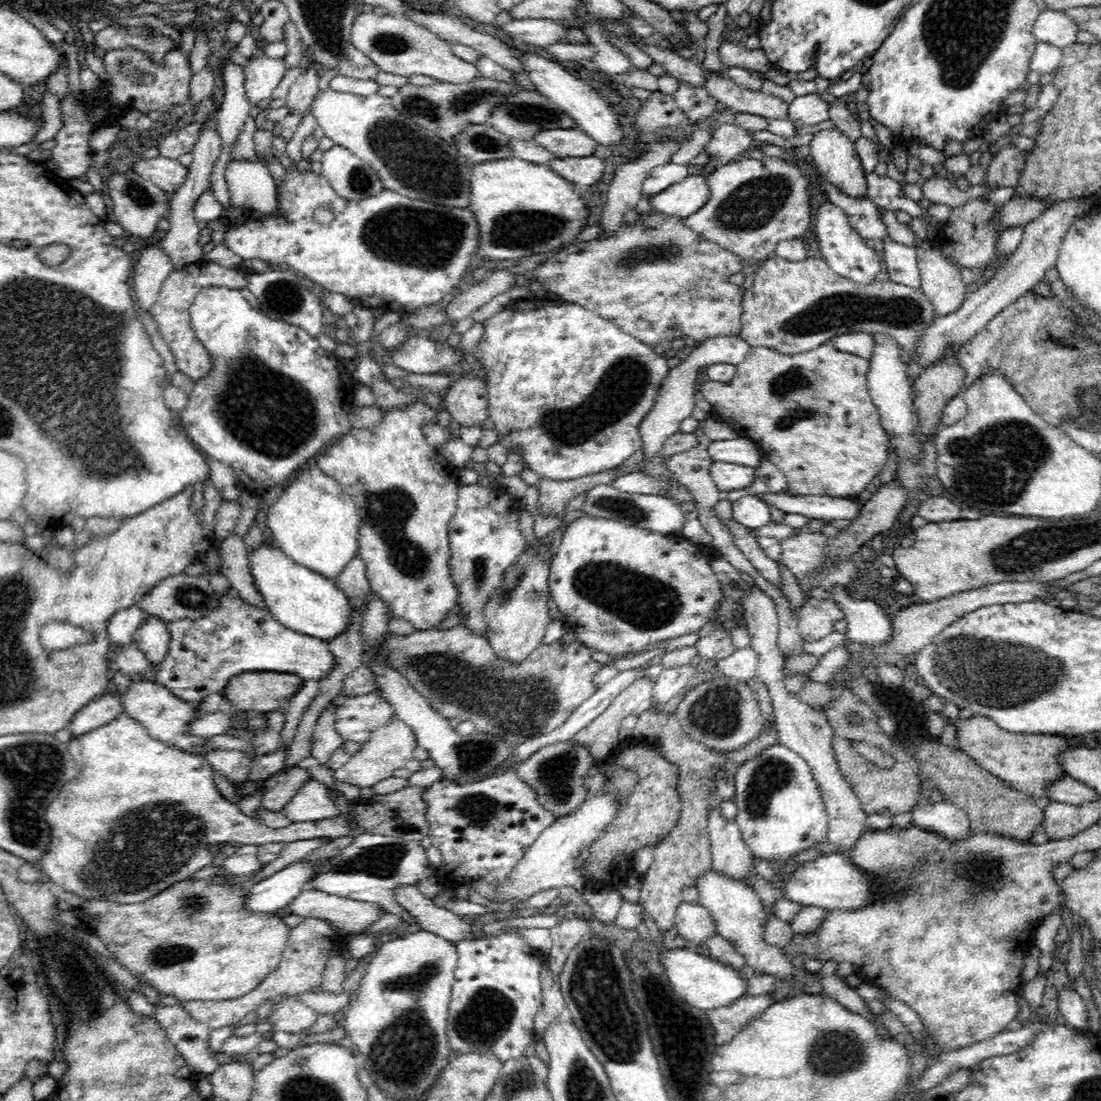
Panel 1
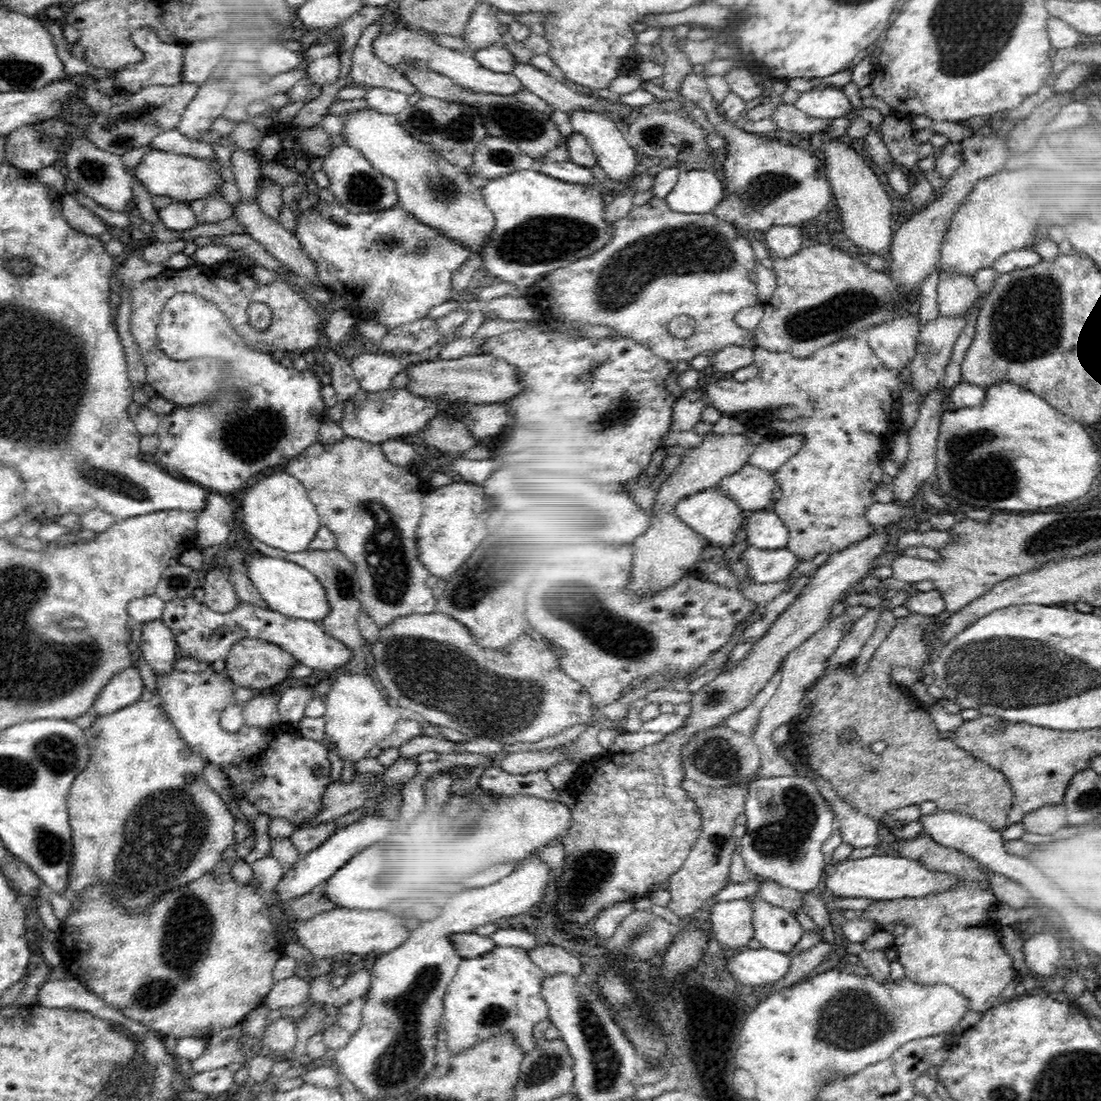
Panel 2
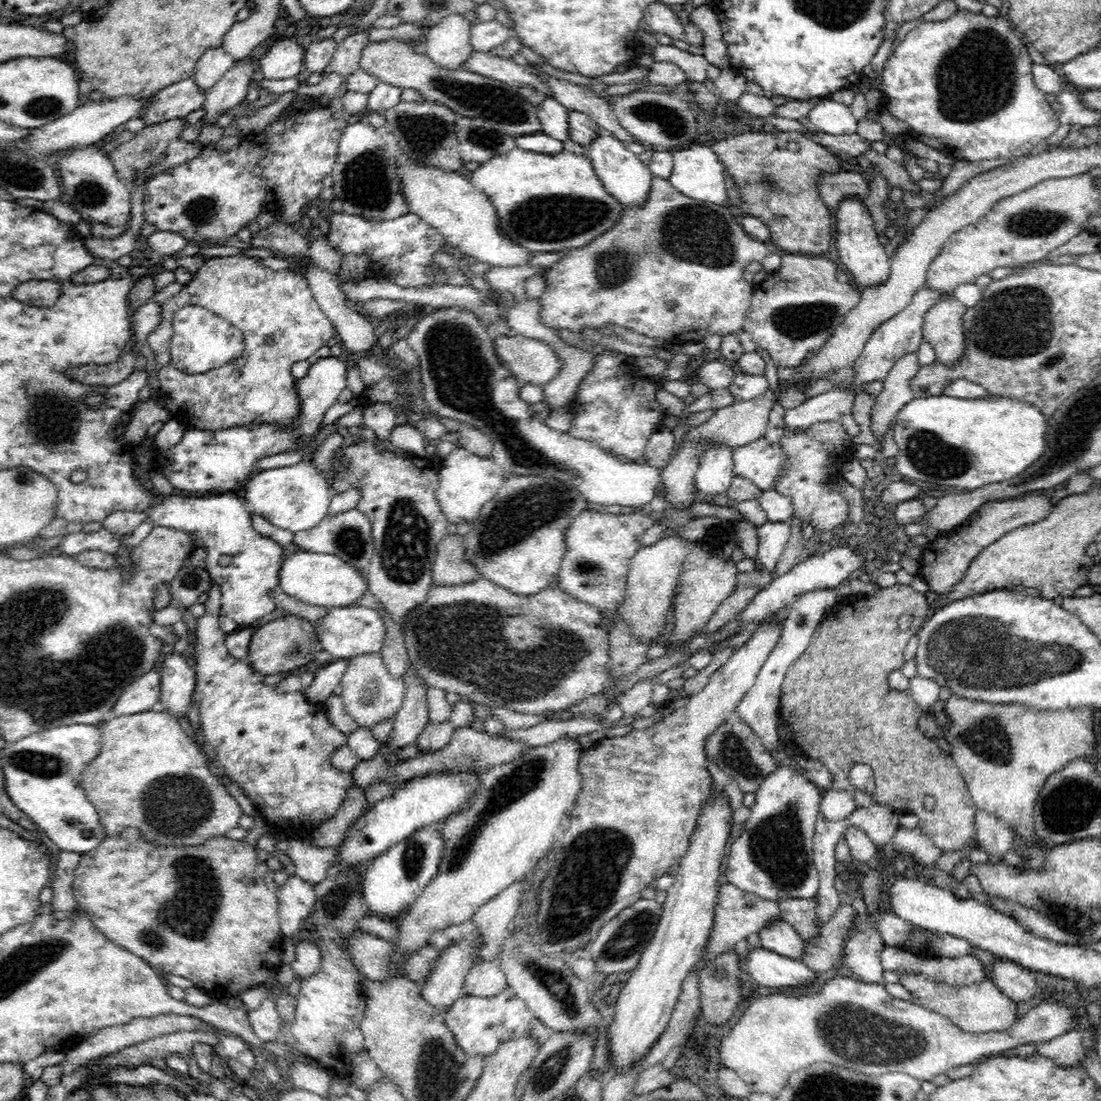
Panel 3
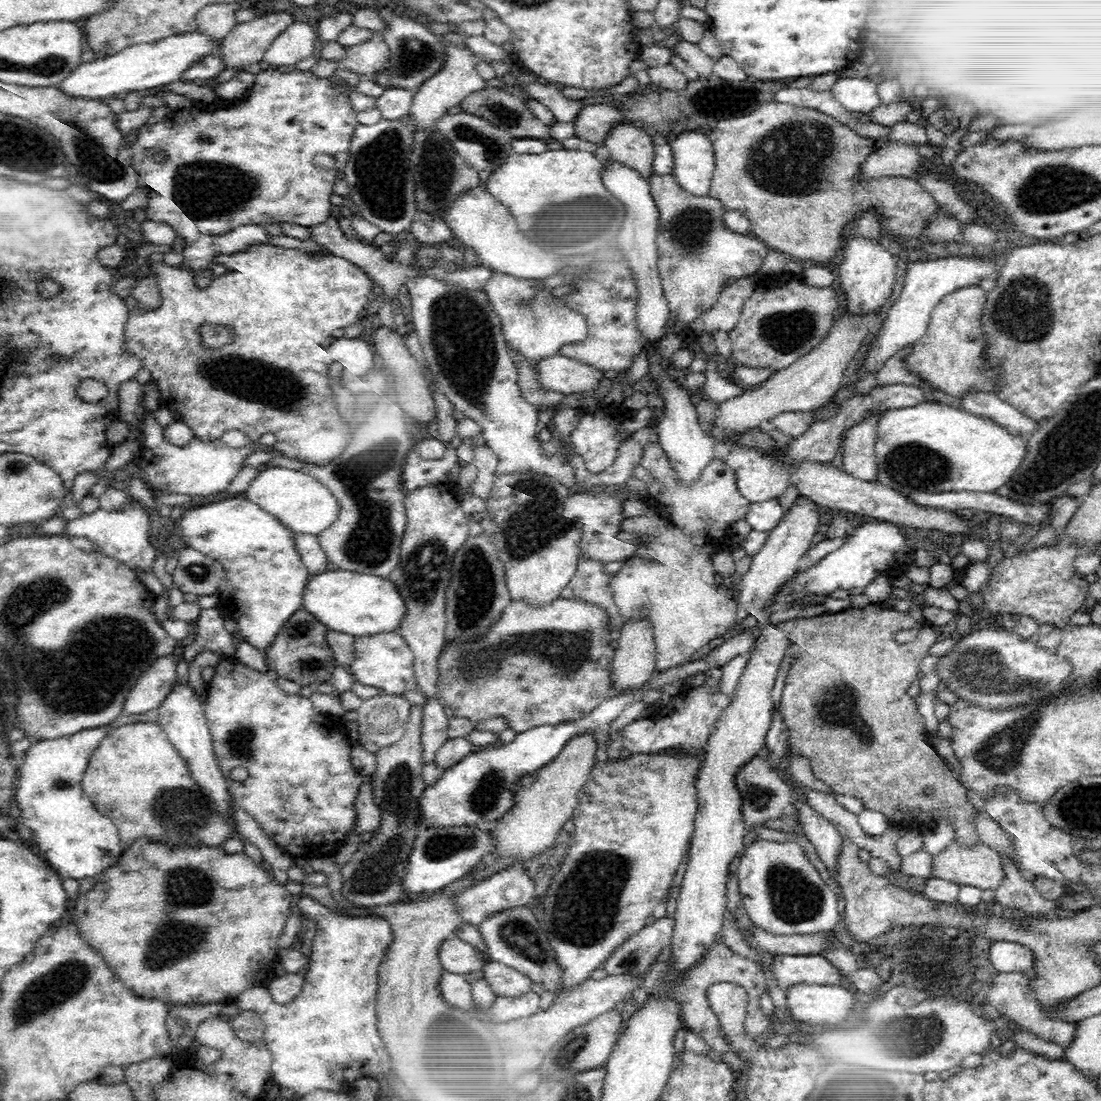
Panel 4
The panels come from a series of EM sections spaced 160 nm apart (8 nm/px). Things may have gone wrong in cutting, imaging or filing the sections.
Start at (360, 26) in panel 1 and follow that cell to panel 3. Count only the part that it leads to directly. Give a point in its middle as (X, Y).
(502, 69)

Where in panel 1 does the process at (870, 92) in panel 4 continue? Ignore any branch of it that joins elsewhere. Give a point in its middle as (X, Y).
(806, 110)

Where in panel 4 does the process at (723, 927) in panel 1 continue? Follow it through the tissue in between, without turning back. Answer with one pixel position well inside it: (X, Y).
(792, 970)

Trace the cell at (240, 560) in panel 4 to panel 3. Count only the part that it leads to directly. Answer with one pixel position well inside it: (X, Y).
(8, 349)

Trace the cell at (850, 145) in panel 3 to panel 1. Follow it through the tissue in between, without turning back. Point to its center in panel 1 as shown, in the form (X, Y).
(720, 86)

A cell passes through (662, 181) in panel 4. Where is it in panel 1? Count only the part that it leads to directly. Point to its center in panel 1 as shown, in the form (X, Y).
(661, 282)

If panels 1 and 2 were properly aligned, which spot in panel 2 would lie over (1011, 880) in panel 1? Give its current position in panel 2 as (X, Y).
(1002, 862)

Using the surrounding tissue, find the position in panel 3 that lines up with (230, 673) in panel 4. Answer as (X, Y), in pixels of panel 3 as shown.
(222, 667)

